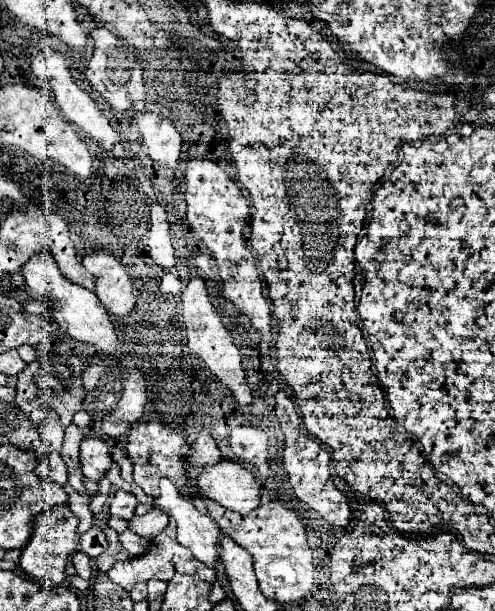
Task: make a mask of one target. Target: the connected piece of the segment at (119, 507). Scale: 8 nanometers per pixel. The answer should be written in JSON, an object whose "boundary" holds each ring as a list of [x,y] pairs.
{"boundary":[[[118,490],[112,498],[112,504],[110,504],[110,516],[118,516],[122,520],[130,520],[134,516],[134,508],[136,508],[138,500],[132,492],[124,492],[124,490]]]}

